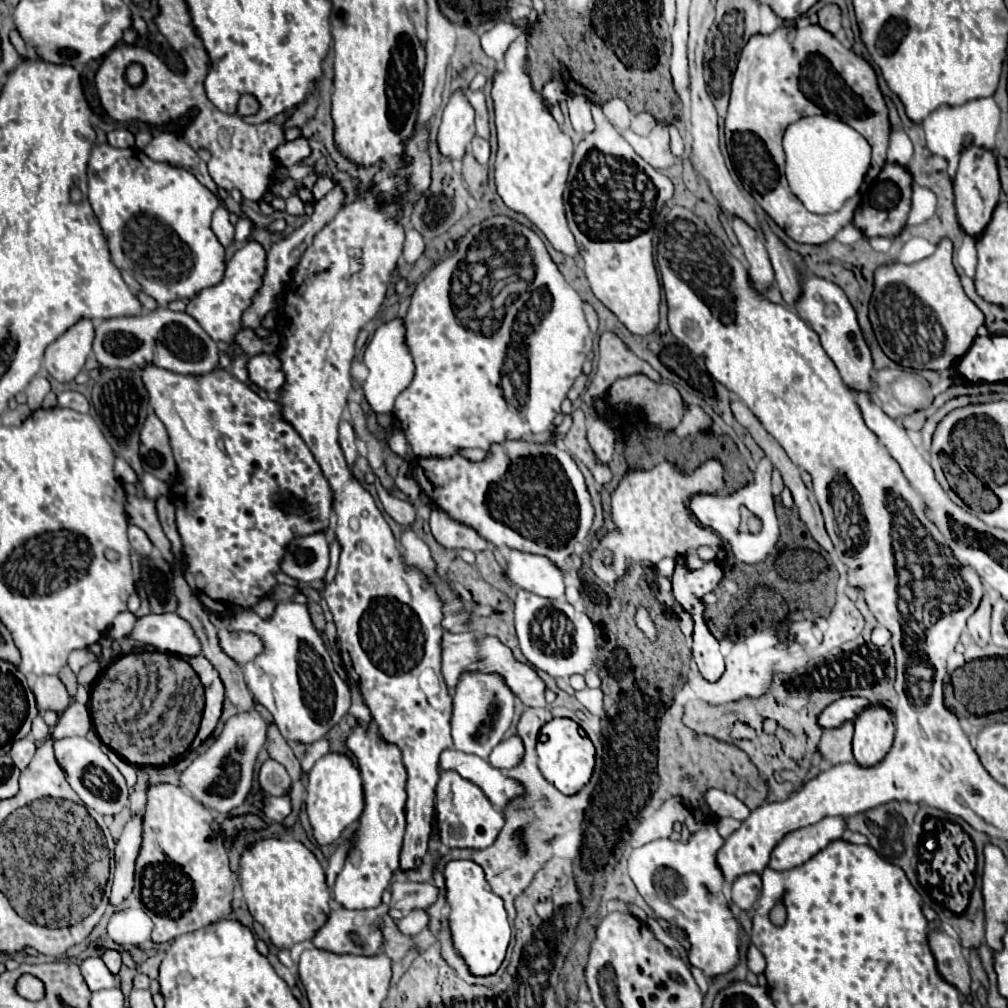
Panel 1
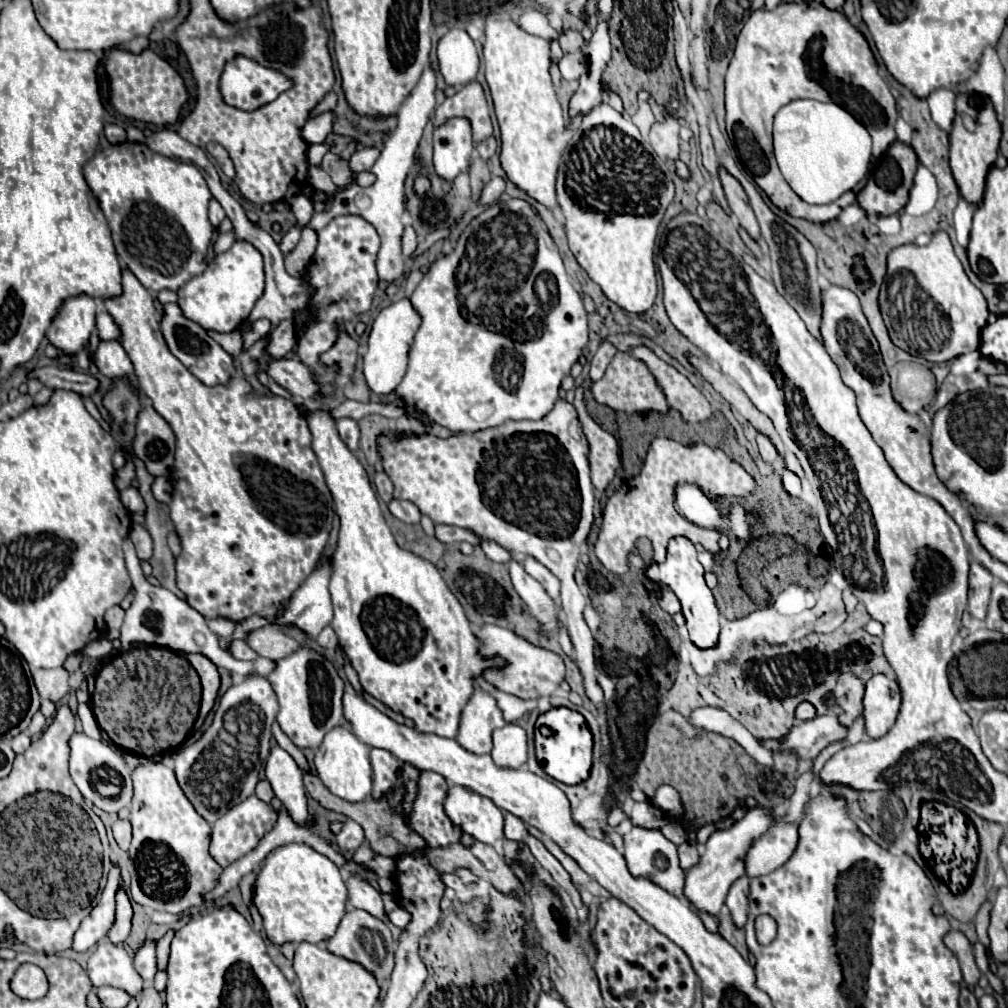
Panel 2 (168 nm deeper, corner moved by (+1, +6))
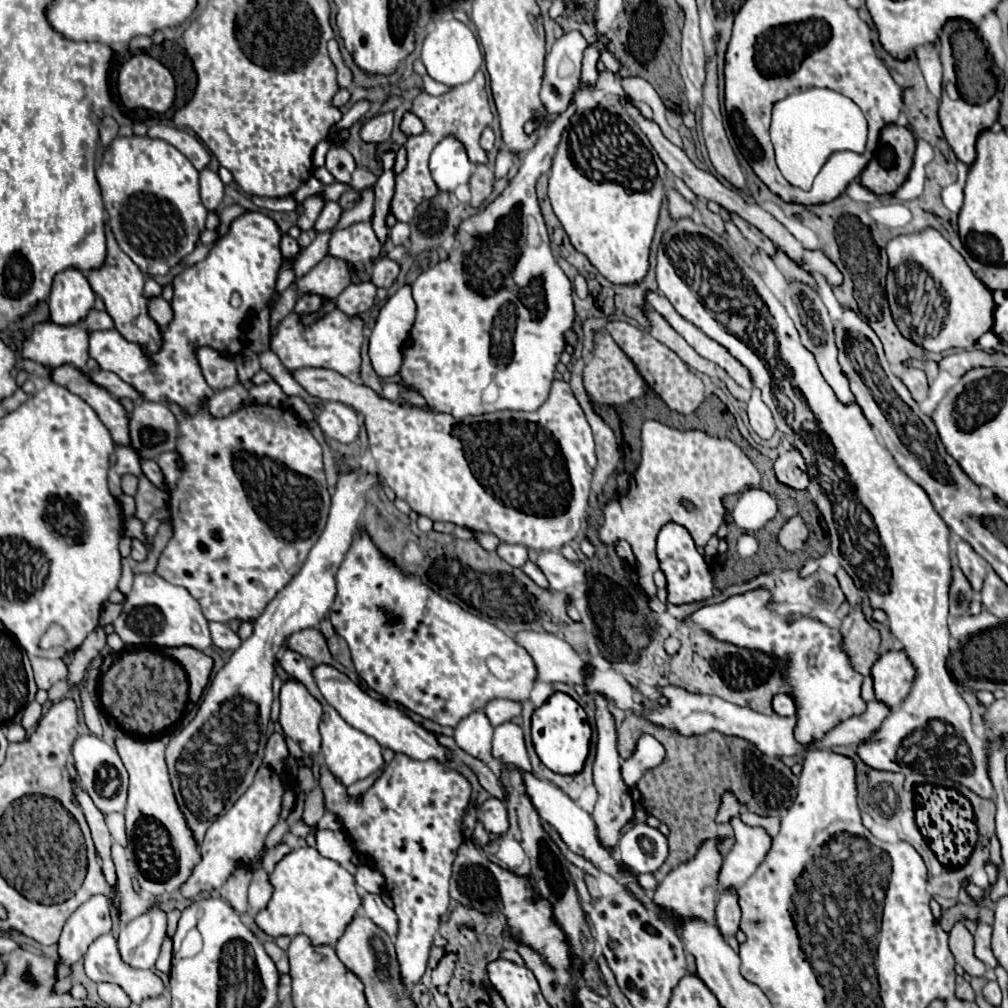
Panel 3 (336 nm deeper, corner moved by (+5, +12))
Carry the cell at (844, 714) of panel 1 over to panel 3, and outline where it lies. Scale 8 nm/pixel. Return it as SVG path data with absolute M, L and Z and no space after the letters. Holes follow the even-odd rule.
M777 694L777 696L773 698L773 710L775 710L779 716L795 716L795 714L797 714L795 700L793 700L789 694Z

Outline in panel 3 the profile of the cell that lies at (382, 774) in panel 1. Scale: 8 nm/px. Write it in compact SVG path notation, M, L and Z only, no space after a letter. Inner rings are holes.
M363 892L361 896L361 908L365 910L365 914L377 924L381 926L391 938L397 934L397 916L391 908L387 908L381 900L381 896L377 894L369 894L369 892Z

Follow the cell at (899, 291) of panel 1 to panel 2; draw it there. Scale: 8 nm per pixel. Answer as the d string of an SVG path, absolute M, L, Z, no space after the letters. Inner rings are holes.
M935 232L927 246L905 244L889 252L887 276L881 286L879 306L893 344L911 354L919 354L929 362L947 362L965 352L977 350L981 344L981 330L989 318L987 300L981 290L967 278L959 258L953 252L947 232Z

